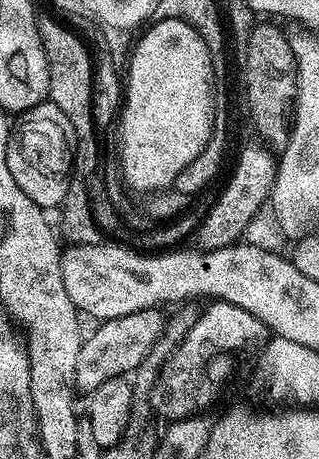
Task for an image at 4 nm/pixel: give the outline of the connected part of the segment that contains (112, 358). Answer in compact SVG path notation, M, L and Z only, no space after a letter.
M150 307L147 311L128 313L124 317L99 322L95 326L98 328L83 338L80 353L76 353L73 386L79 387L83 393L89 393L104 385L104 381L120 379L133 373L152 349L153 342L161 335L164 315L160 312L158 307Z

